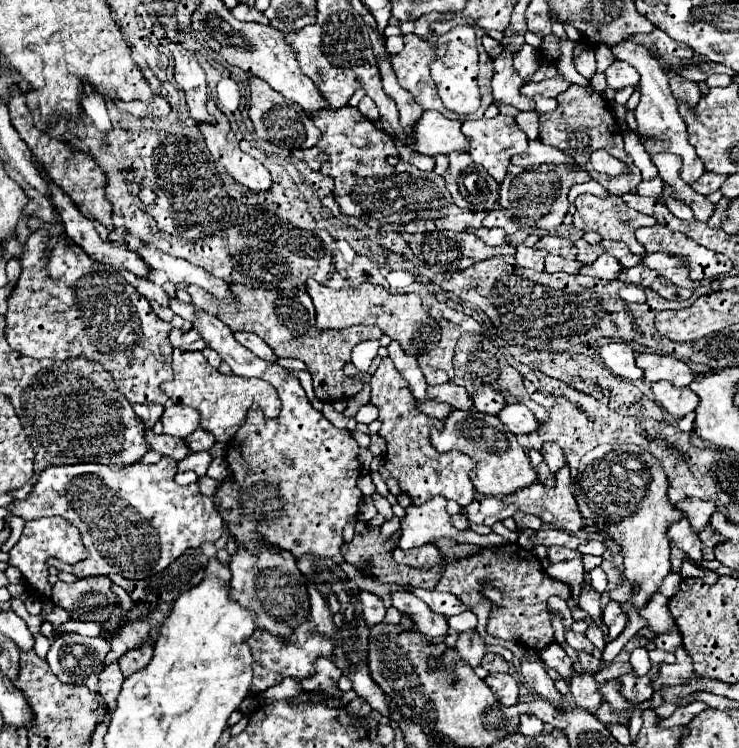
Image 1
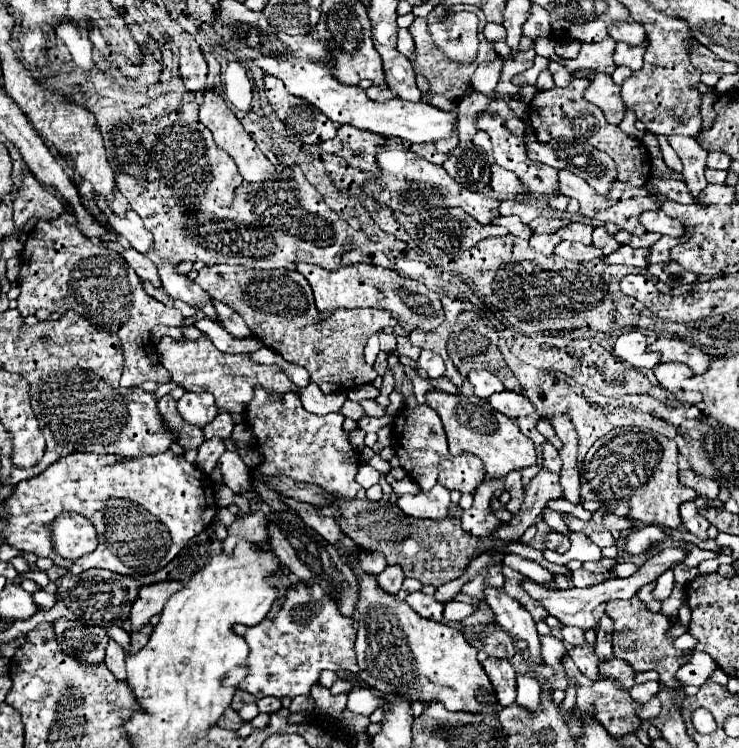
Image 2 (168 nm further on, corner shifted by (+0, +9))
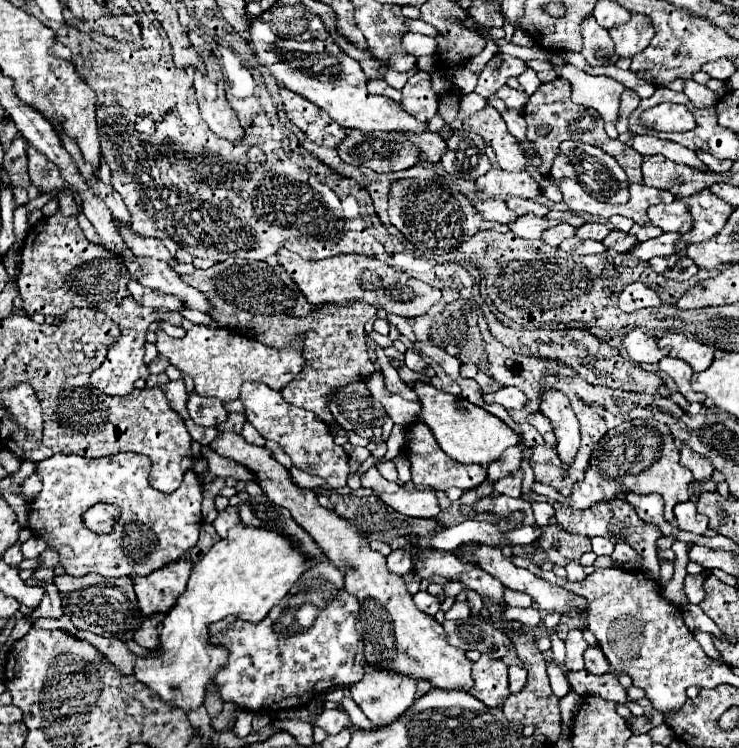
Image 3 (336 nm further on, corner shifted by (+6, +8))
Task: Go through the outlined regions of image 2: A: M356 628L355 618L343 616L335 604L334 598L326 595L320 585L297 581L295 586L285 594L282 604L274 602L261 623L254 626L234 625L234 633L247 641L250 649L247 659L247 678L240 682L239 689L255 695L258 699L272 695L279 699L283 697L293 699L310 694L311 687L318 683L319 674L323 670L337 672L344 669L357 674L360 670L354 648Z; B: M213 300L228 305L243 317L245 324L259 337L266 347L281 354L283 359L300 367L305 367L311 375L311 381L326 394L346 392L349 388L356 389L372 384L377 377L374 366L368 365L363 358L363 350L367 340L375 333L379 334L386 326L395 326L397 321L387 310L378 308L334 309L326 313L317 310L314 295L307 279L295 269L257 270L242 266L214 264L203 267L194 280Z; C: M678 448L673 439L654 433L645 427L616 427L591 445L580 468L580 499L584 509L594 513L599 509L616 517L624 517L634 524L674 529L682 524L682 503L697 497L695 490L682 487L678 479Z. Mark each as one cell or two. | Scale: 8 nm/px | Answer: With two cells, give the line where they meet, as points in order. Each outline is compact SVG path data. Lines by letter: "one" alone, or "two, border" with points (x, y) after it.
A: one
B: one
C: one

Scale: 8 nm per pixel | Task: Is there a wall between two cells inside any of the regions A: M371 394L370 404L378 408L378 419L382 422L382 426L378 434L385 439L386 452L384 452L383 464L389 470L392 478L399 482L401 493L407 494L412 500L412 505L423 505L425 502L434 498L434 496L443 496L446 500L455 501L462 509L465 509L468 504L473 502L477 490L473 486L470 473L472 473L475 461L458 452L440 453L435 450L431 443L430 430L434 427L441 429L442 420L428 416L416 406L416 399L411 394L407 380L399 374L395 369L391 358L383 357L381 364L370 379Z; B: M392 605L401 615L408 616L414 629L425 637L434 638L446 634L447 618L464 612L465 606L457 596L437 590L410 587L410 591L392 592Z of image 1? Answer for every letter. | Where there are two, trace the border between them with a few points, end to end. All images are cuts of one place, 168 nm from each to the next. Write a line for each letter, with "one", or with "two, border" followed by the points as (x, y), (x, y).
A: one
B: two, border (410, 590), (433, 611), (441, 613), (446, 618)

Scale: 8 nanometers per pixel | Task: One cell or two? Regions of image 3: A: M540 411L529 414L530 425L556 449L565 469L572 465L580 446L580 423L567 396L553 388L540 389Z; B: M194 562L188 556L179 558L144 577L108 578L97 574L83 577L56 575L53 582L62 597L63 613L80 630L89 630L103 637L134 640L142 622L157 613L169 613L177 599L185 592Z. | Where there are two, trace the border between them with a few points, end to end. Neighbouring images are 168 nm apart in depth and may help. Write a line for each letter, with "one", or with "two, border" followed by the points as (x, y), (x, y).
A: two, border (541, 411), (552, 427), (555, 436), (555, 447)
B: two, border (132, 578), (131, 581), (137, 605), (145, 617)

